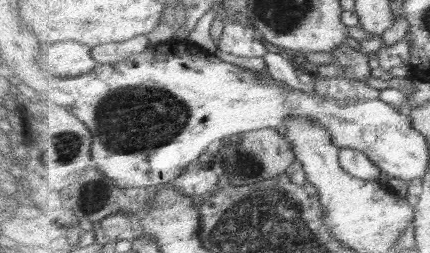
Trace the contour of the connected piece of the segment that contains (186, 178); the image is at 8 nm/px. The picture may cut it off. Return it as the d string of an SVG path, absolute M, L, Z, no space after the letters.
M195 162L193 166L184 172L184 174L170 182L172 186L177 186L187 195L196 196L199 194L211 195L217 191L218 182L221 180L221 173L216 168L203 168L201 162Z

